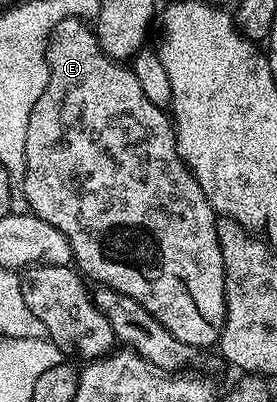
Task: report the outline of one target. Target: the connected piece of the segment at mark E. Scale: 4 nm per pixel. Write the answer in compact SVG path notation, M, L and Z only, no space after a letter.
M65 18L53 30L53 34L47 39L47 65L49 66L49 82L45 86L45 94L37 98L37 106L33 106L33 114L29 114L29 134L25 138L25 162L24 180L21 185L23 196L27 199L27 207L31 215L57 226L61 234L71 247L71 258L74 267L88 281L96 280L96 285L112 288L121 294L129 294L133 302L141 302L173 338L193 346L197 350L203 350L210 346L218 345L219 335L223 329L223 323L227 317L225 306L225 274L223 273L223 259L221 258L221 246L217 238L217 226L215 221L217 213L205 198L197 178L185 166L185 162L179 156L173 121L164 109L153 106L149 98L145 98L137 78L131 72L126 63L114 60L107 56L101 48L101 42L95 37L95 29L88 21L77 18Z

